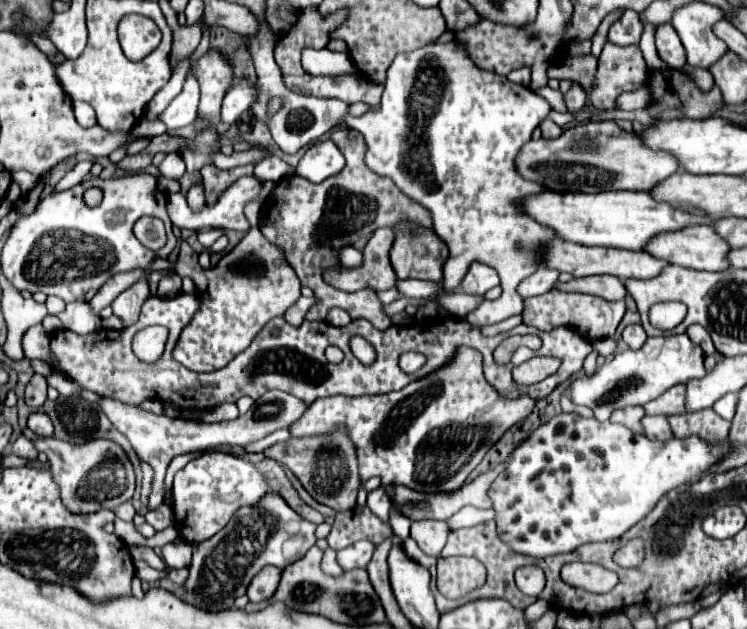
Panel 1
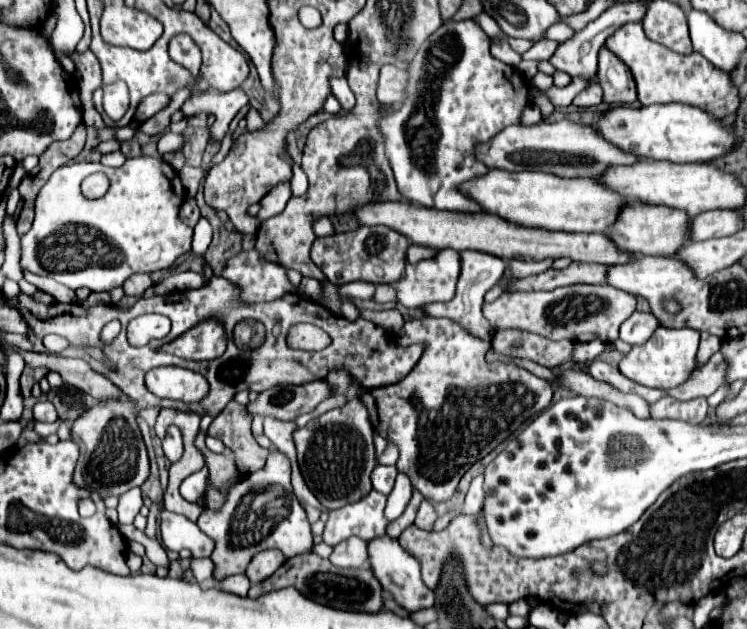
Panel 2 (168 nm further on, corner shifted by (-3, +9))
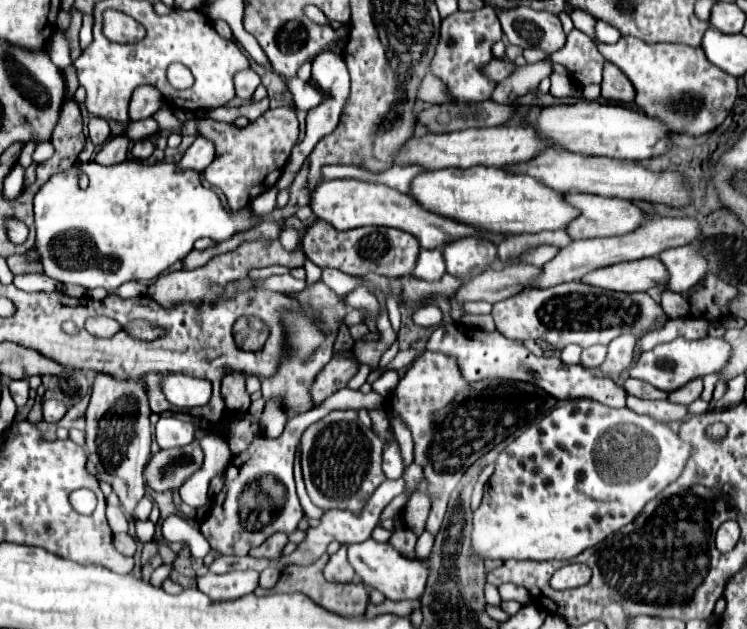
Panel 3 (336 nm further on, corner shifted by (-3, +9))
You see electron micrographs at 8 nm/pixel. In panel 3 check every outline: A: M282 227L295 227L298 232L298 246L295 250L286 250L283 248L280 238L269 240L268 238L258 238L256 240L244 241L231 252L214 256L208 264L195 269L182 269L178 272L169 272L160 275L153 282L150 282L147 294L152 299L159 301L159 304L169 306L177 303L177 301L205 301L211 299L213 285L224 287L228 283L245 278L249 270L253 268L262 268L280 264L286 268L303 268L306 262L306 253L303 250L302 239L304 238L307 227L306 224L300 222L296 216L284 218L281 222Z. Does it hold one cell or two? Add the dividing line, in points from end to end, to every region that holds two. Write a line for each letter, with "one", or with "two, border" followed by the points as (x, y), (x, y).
A: one

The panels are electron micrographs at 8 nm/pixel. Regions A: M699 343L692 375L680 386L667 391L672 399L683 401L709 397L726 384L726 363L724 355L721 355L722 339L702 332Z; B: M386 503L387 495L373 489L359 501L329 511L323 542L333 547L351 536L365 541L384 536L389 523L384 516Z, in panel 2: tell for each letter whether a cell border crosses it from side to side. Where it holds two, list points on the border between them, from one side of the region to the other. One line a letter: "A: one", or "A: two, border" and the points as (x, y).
A: two, border (720, 351), (716, 351), (699, 368), (693, 368)
B: one

